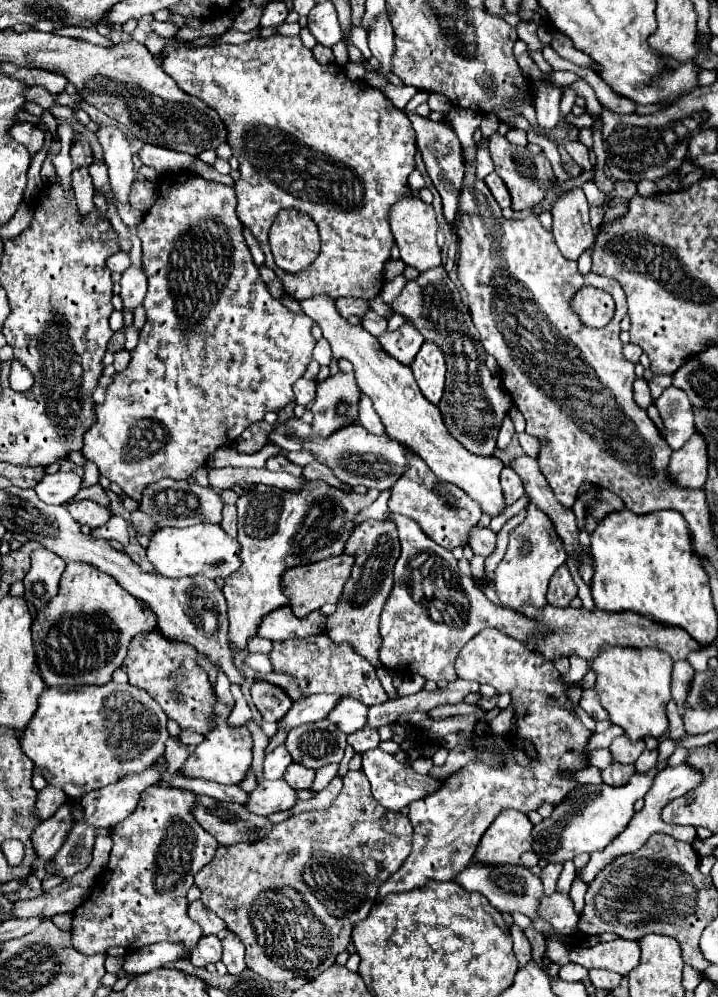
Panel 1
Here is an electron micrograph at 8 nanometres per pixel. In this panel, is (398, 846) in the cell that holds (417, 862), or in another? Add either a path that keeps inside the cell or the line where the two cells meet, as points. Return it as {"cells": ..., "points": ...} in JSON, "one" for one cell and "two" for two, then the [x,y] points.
{"cells":"two","points":[[378,901],[379,886],[399,870],[412,852],[414,830],[407,816]]}

